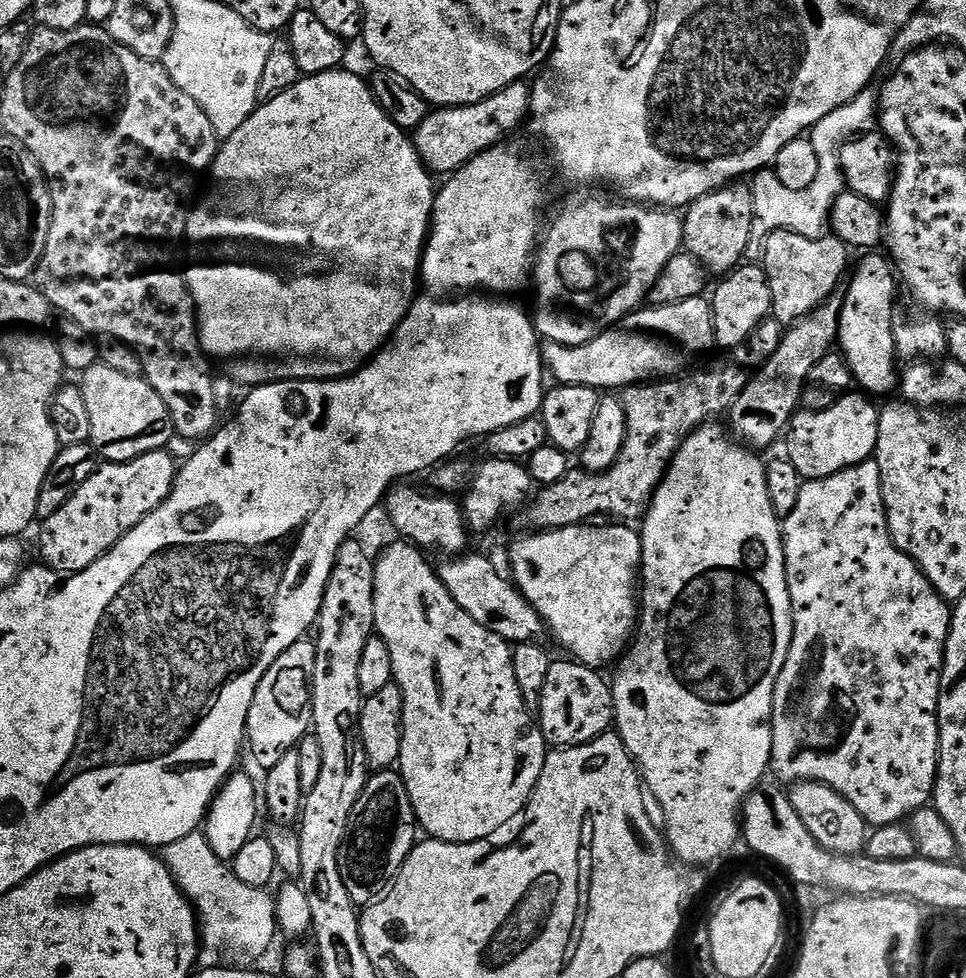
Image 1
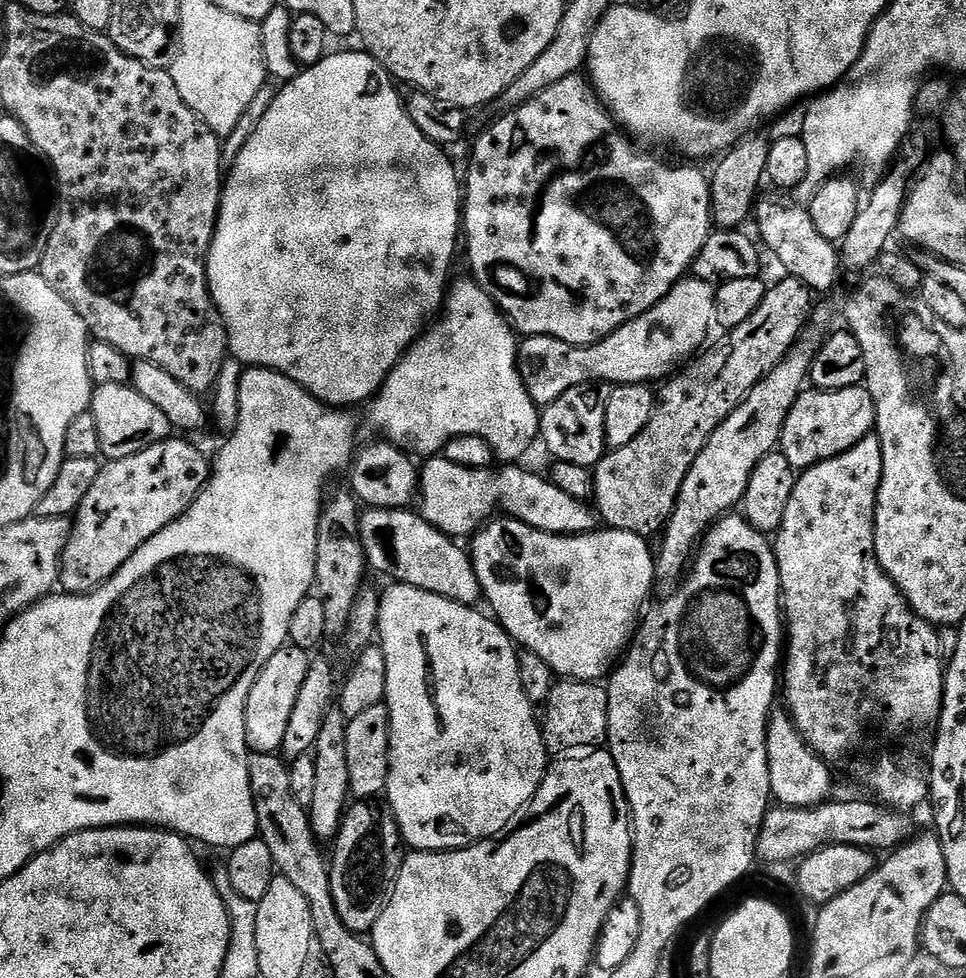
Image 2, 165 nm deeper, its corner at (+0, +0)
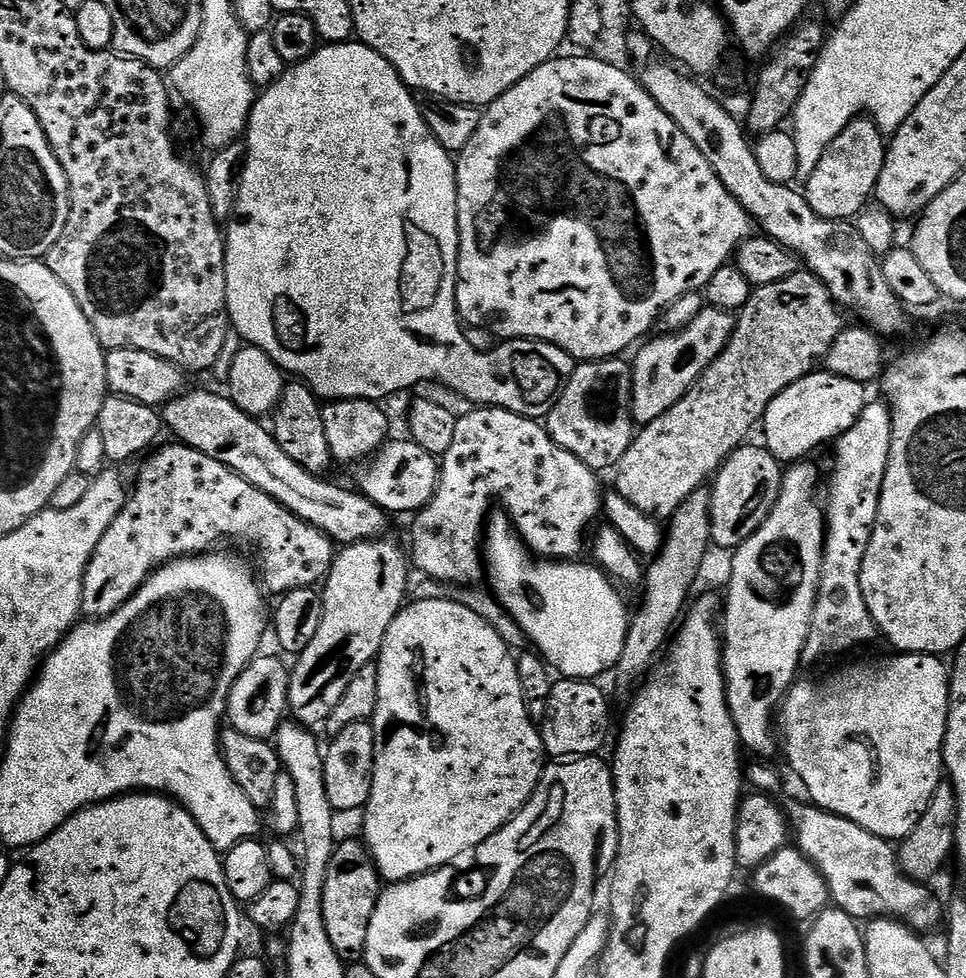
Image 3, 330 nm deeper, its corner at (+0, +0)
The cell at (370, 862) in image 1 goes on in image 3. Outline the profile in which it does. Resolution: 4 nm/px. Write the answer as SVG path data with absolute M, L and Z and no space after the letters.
M341 839L330 858L330 866L326 870L326 886L322 890L322 919L326 922L326 934L330 934L330 942L334 950L338 950L341 960L356 962L364 955L366 934L370 934L370 918L378 906L378 898L382 891L380 871L372 861L372 855L359 839Z

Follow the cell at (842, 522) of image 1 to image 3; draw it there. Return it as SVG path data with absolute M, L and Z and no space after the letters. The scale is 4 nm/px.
M868 403L862 414L858 414L858 422L834 444L836 461L832 464L832 477L826 480L824 561L814 614L804 643L802 660L805 665L848 652L855 644L868 644L878 636L876 623L870 618L870 610L866 610L866 598L862 598L860 567L878 518L882 482L886 478L892 445L892 412L887 403L879 403Z

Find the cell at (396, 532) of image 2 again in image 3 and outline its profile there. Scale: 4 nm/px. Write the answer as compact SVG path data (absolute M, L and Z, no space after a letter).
M181 391L180 395L172 397L162 408L163 427L167 431L169 428L176 435L173 437L179 443L222 462L227 468L234 470L242 478L246 478L246 482L250 482L250 486L270 494L270 498L277 500L282 507L289 508L298 518L302 518L310 526L322 530L337 545L347 546L356 544L360 540L374 540L387 533L384 531L388 528L389 513L374 502L370 502L358 490L353 490L351 487L349 487L350 489L343 488L340 484L331 484L330 481L324 480L328 478L323 475L308 472L302 466L298 466L298 462L294 462L294 458L290 458L290 454L286 454L286 450L282 450L282 446L278 446L271 431L265 425L263 428L260 425L263 423L257 417L247 416L227 395L219 396L216 392L188 391Z

